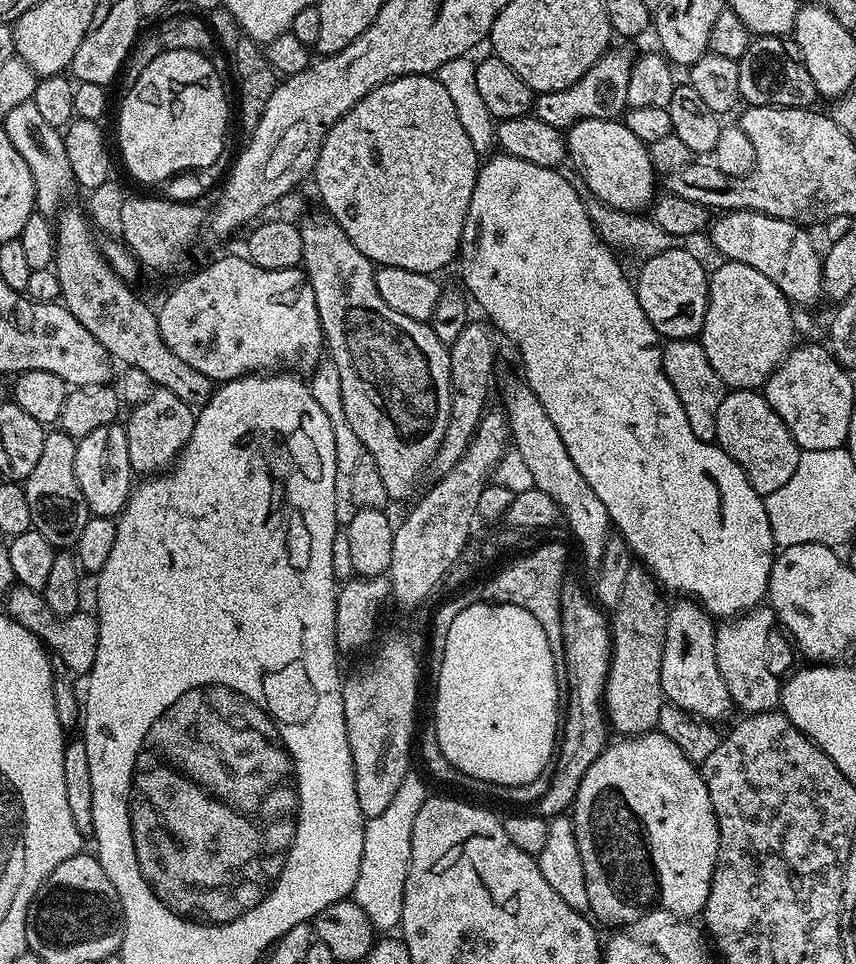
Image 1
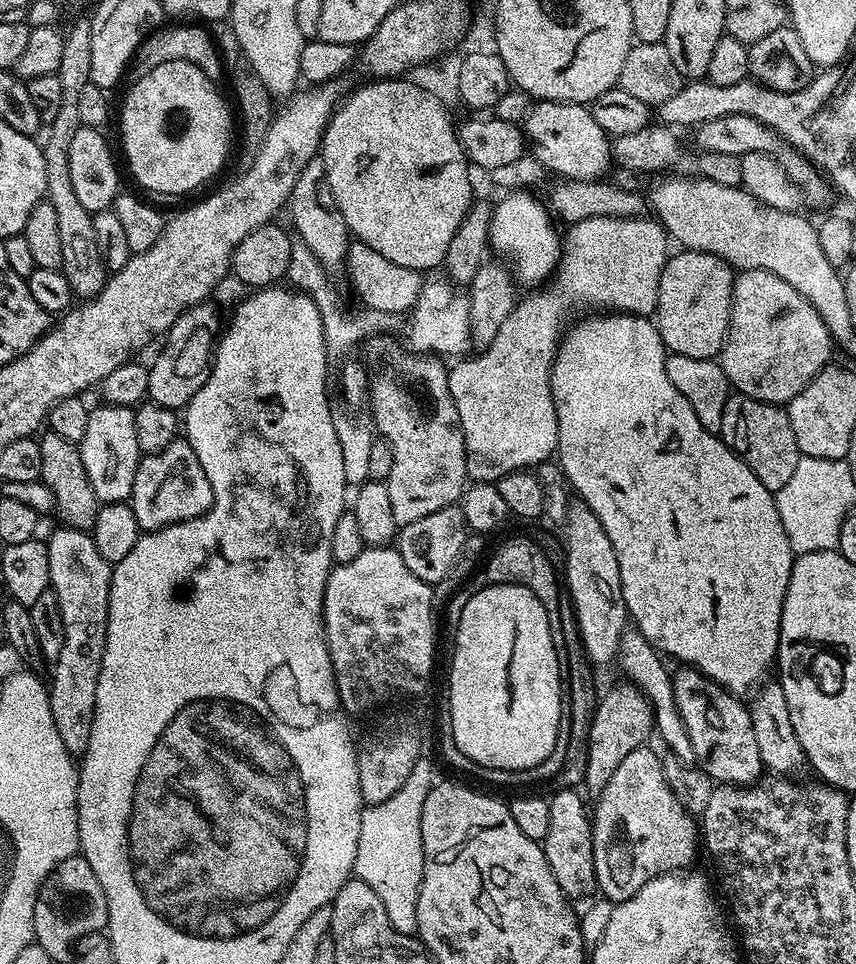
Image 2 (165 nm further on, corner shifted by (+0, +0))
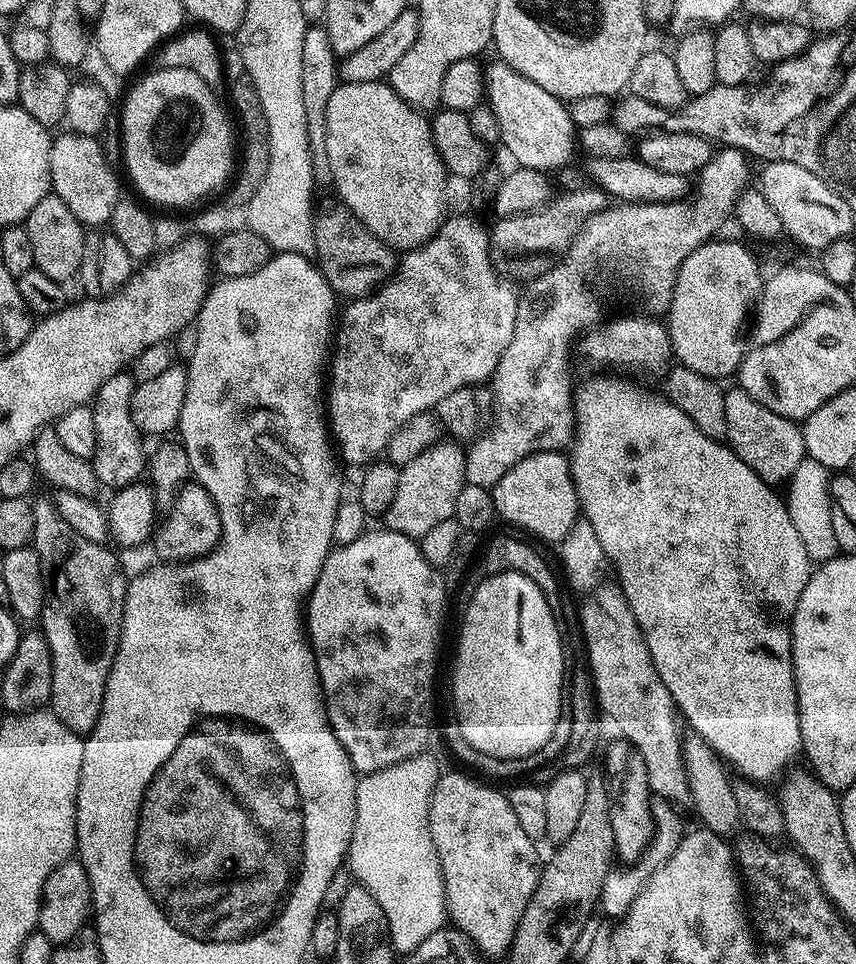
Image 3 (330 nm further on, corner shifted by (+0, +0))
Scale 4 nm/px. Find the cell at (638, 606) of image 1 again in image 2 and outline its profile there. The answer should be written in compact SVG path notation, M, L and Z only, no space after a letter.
M631 682L616 684L608 693L599 697L596 711L592 714L592 725L588 735L588 765L584 775L583 787L593 788L593 793L599 794L614 778L614 770L622 766L626 754L645 747L648 739L654 736L654 721L652 704L644 693Z

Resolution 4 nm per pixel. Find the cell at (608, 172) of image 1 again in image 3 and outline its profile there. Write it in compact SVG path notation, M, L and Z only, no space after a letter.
M495 62L496 64L488 64L484 70L484 87L486 89L486 100L493 108L494 116L497 119L497 124L500 127L499 143L504 143L504 148L510 155L516 159L515 163L522 168L533 168L539 172L548 174L551 173L551 168L560 168L563 164L568 164L572 160L572 155L578 152L578 129L576 123L570 118L565 101L559 100L554 94L546 94L546 90L542 90L542 86L534 86L534 82L530 82L530 78L526 78L522 74L518 74L510 67L509 64L503 62Z

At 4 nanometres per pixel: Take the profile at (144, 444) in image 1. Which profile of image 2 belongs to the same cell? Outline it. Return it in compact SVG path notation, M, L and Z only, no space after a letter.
M187 439L171 440L165 448L141 455L130 497L141 533L156 532L167 524L203 516L212 508L213 502L214 490L210 486L210 478L206 478L206 470L202 470L202 462L198 462L198 454Z

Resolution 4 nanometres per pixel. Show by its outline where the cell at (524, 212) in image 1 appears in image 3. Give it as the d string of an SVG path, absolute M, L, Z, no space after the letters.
M600 376L597 380L588 380L581 388L579 385L575 389L574 411L576 413L576 423L570 445L570 463L572 466L572 481L576 487L576 497L580 499L580 511L583 519L588 520L590 526L594 526L594 534L598 534L598 542L602 542L602 550L605 557L610 561L610 564L612 560L613 566L616 567L617 577L615 576L615 579L623 590L626 602L642 630L644 641L650 650L654 666L658 670L666 690L672 696L672 702L676 705L679 715L688 718L688 722L692 726L691 731L695 735L701 736L720 755L721 760L730 764L732 762L738 769L746 774L750 774L751 776L749 777L755 781L768 782L764 780L770 779L775 772L781 771L780 773L783 773L785 771L784 763L795 752L799 753L802 748L800 742L800 715L798 714L798 702L796 701L796 683L794 682L794 670L792 669L792 619L796 613L798 598L802 598L802 590L806 590L806 582L810 582L812 577L814 563L807 556L806 547L803 545L801 535L798 534L797 527L791 522L785 497L781 493L779 496L776 493L779 491L773 485L767 484L762 478L758 478L758 474L754 474L754 470L750 470L750 466L746 466L746 462L742 462L742 458L738 458L738 454L734 454L727 443L711 440L706 434L702 434L702 430L698 430L698 426L694 426L694 422L690 422L690 418L686 418L686 414L682 414L682 410L678 410L678 406L674 406L668 401L667 395L661 394L659 391L657 392L647 392L646 389L639 388L638 385L631 384L628 380L611 380L608 376Z

